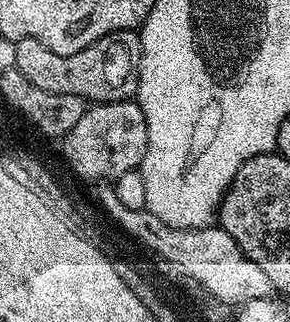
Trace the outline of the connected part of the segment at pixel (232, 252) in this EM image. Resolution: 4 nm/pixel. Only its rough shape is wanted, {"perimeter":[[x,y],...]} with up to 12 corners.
{"perimeter":[[150,211],[120,219],[151,247],[236,300],[272,286],[220,225],[171,231]]}

